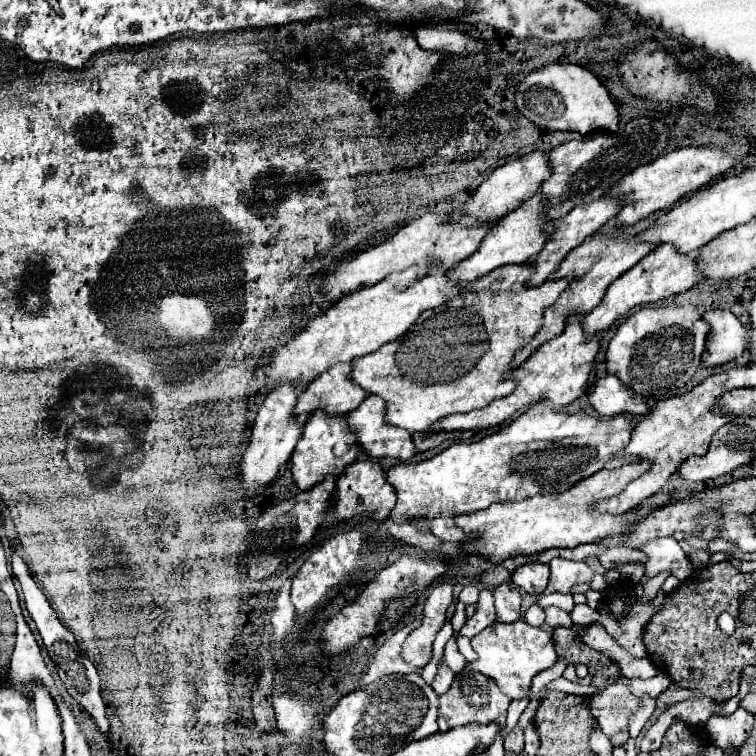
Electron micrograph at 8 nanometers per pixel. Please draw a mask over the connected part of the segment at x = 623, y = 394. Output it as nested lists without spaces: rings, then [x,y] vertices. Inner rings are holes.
[[[606,375],[596,381],[594,391],[590,393],[590,403],[602,417],[614,417],[618,413],[632,413],[632,415],[650,413],[650,407],[644,401],[644,397],[630,391],[614,375]]]

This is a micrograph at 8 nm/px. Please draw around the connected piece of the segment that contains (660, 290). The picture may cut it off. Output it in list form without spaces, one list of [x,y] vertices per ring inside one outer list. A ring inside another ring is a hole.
[[[662,243],[652,253],[648,253],[642,261],[638,261],[632,269],[628,269],[628,273],[618,277],[618,281],[614,281],[608,287],[604,301],[600,301],[600,305],[594,307],[582,319],[582,327],[588,335],[594,335],[596,331],[606,331],[618,317],[624,317],[628,311],[632,311],[632,307],[644,305],[644,303],[654,303],[654,301],[672,297],[676,293],[688,291],[700,281],[704,281],[704,275],[698,269],[696,257],[678,253],[670,243]]]

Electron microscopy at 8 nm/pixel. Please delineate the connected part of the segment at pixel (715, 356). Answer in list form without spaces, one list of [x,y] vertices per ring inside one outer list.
[[[706,311],[704,319],[710,323],[706,349],[702,353],[702,365],[716,367],[734,361],[744,353],[748,339],[746,327],[730,311]]]

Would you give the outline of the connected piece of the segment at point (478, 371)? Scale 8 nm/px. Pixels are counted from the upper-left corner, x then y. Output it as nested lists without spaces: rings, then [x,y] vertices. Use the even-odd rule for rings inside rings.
[[[534,263],[526,265],[502,265],[476,281],[474,287],[464,289],[464,293],[438,309],[424,311],[416,325],[406,331],[406,337],[400,337],[394,343],[382,345],[378,351],[354,359],[352,379],[356,385],[366,389],[372,395],[380,395],[386,401],[386,421],[402,427],[410,433],[426,431],[430,425],[436,425],[448,415],[466,413],[478,407],[486,407],[498,397],[506,397],[514,391],[516,381],[508,381],[504,375],[512,371],[512,359],[518,349],[528,345],[542,327],[544,311],[556,303],[560,293],[568,287],[570,277],[550,279],[538,287],[526,285],[534,275]]]

